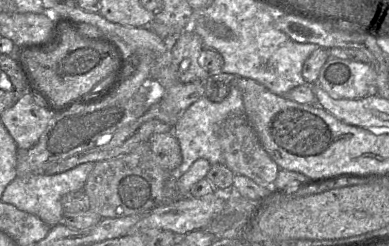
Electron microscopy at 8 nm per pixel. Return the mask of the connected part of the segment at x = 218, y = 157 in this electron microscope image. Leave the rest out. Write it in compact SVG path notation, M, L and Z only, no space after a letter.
M230 86L228 96L220 101L213 102L204 96L188 107L177 119L173 134L177 138L182 154L182 163L178 168L178 176L187 172L192 164L199 158L204 158L209 163L223 163L223 154L219 142L219 129L223 121L230 116L245 115L242 94L234 86Z

